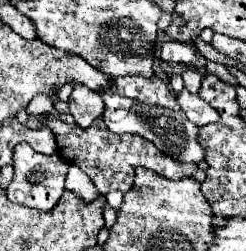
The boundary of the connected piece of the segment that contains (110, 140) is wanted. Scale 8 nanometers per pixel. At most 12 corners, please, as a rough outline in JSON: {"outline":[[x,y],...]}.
{"outline":[[28,115],[58,155],[80,167],[102,195],[130,191],[136,167],[166,179],[198,169],[150,141],[78,127],[70,115]]}

